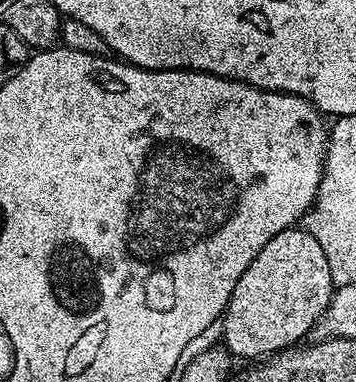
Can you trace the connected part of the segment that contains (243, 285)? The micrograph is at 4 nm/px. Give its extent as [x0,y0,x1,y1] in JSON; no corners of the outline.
[219,225,334,361]

